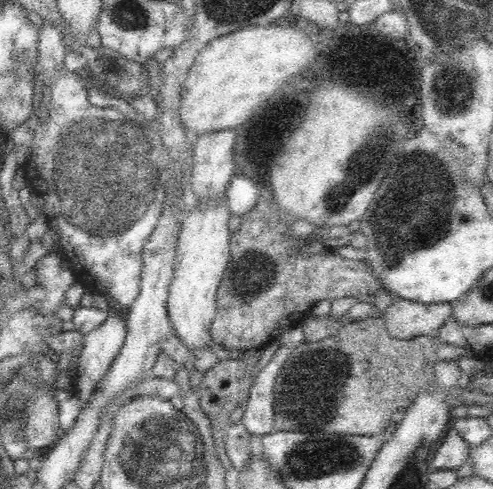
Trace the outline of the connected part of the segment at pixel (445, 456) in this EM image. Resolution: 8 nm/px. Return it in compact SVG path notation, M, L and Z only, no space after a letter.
M454 427L445 434L443 441L432 460L431 467L436 470L457 471L468 461L471 449Z

